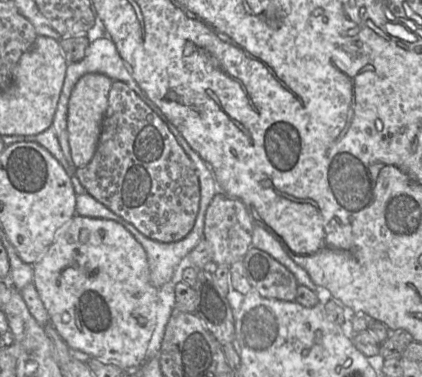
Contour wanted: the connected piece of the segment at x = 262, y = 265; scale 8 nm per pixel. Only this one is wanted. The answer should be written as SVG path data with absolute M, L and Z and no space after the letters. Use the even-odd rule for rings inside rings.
M251 247L243 258L247 279L261 296L295 301L299 286L295 276L267 252Z

